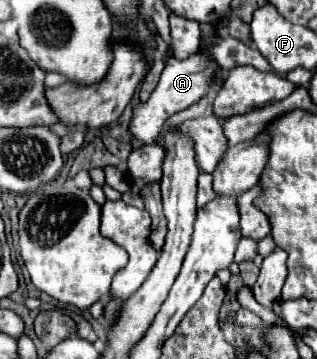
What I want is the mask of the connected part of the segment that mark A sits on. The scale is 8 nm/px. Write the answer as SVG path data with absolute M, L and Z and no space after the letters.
M194 54L188 60L168 60L160 76L160 82L150 94L150 98L134 106L132 120L128 124L132 138L140 144L156 144L160 138L160 132L164 130L166 120L172 114L186 110L188 106L192 106L196 100L200 100L208 92L210 82L212 82L212 72L214 72L214 62L206 60L202 54Z

